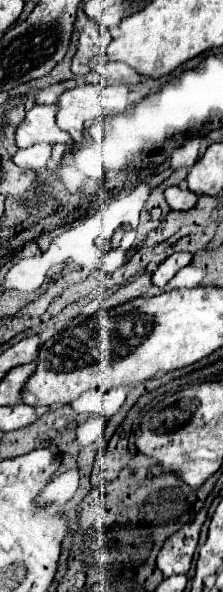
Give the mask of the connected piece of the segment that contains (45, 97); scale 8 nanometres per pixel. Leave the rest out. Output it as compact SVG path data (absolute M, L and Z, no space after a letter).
M59 83L59 85L51 85L51 87L45 87L43 91L39 91L37 95L37 103L45 103L45 105L51 105L51 103L57 103L61 93L65 91L65 87Z

